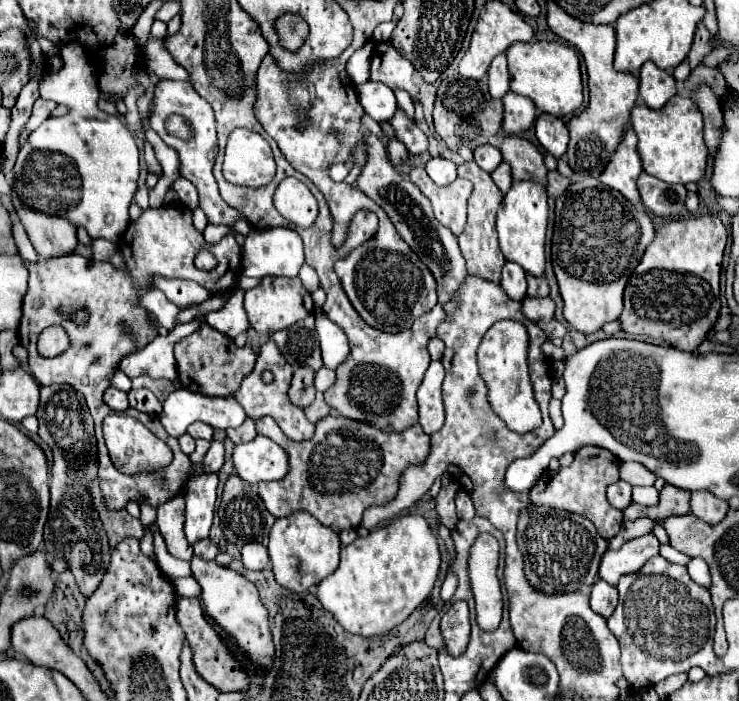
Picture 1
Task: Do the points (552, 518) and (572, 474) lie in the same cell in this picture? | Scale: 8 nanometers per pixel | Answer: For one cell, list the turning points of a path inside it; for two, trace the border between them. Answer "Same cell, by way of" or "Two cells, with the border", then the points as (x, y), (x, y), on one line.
Two cells, with the border (530, 502), (544, 508), (562, 509), (583, 515), (597, 528), (599, 535), (608, 540)

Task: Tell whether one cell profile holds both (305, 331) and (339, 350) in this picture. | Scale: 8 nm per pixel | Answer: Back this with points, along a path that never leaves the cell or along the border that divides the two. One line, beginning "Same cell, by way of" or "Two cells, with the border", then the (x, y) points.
Two cells, with the border (314, 314), (315, 325), (318, 331), (320, 350), (324, 366)

